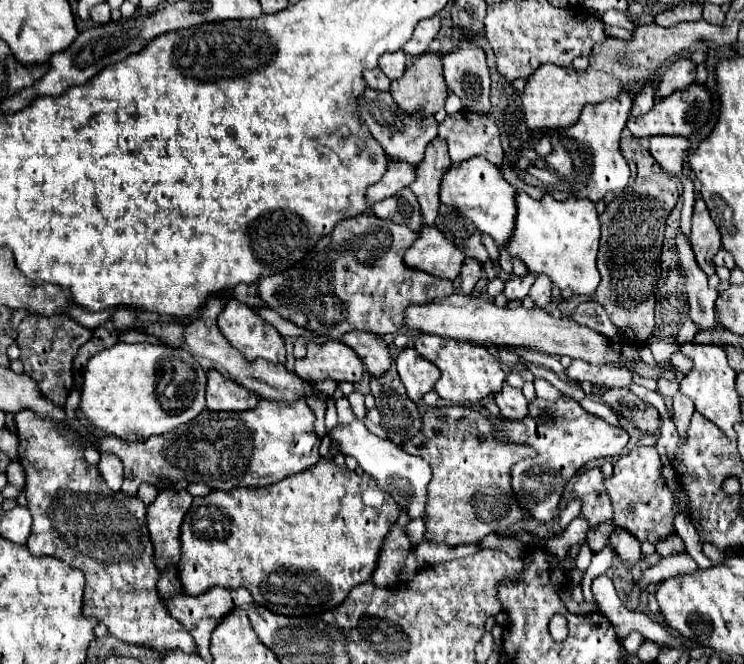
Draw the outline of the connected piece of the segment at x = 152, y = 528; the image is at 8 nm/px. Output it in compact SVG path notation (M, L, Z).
M158 491L158 497L146 505L146 527L154 545L154 565L162 571L166 565L176 565L180 557L178 533L182 517L192 503L192 495L182 491Z

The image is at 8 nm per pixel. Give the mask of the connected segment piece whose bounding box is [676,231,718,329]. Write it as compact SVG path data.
M678 231L676 235L676 251L680 257L680 267L686 275L690 317L694 317L694 321L702 325L702 329L714 327L714 303L718 299L718 291L708 287L708 275L698 267L690 239L682 231Z

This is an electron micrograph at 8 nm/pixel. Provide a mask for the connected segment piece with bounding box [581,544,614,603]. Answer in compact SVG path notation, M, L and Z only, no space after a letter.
M607 544L600 552L594 553L591 563L587 568L581 582L584 600L589 603L596 603L591 591L591 583L594 577L605 574L611 567L614 557L614 550L610 544Z

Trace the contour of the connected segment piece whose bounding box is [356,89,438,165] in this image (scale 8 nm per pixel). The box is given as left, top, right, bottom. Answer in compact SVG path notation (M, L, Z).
M366 89L356 101L358 101L358 117L362 121L366 121L372 137L382 145L382 149L390 157L398 157L398 159L402 159L406 163L412 163L412 165L422 161L426 145L438 135L438 123L436 123L434 117L428 117L428 119L422 119L422 121L418 117L408 117L406 113L402 113L398 109L398 105L394 105L388 91Z

